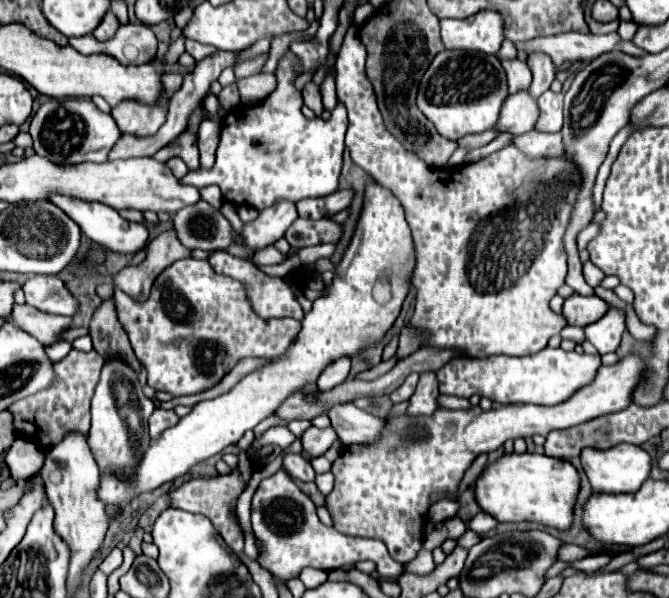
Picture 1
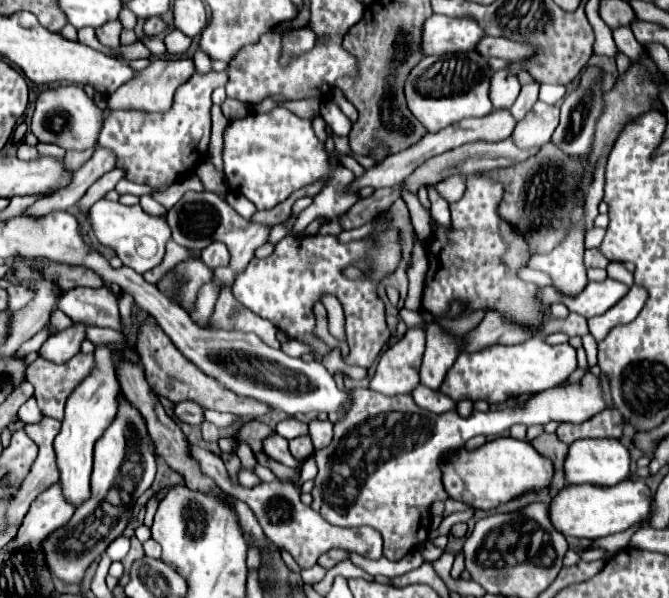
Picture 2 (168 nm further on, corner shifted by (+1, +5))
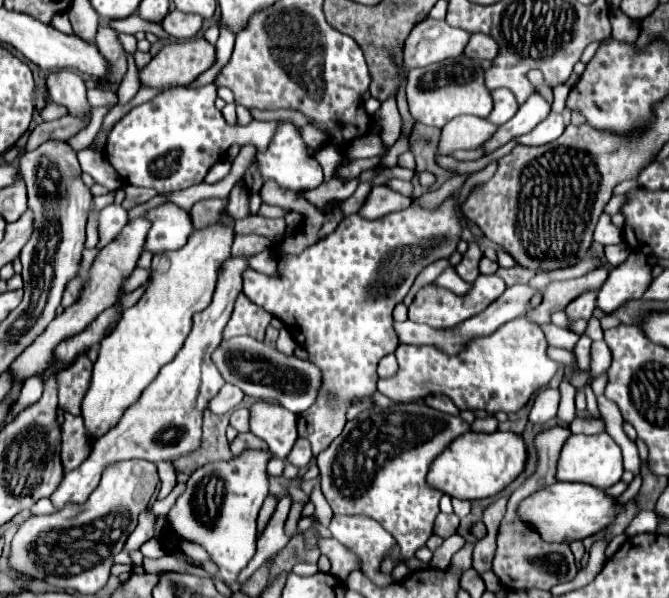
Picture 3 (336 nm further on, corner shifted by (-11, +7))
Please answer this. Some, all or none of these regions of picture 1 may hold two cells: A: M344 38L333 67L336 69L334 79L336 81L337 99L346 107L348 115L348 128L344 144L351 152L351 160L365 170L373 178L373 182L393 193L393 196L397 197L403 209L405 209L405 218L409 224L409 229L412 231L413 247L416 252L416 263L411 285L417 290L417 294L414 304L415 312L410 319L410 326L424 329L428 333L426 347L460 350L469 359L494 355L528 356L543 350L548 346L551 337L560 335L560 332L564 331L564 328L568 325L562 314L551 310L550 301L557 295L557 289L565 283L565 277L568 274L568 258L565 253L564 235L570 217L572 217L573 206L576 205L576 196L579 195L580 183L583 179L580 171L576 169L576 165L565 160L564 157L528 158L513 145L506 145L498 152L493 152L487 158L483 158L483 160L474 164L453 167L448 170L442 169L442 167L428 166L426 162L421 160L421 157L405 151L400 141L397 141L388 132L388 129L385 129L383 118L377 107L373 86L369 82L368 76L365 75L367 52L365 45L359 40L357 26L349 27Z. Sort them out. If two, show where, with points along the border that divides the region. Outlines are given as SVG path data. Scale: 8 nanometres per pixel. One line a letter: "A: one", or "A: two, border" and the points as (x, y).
A: one

